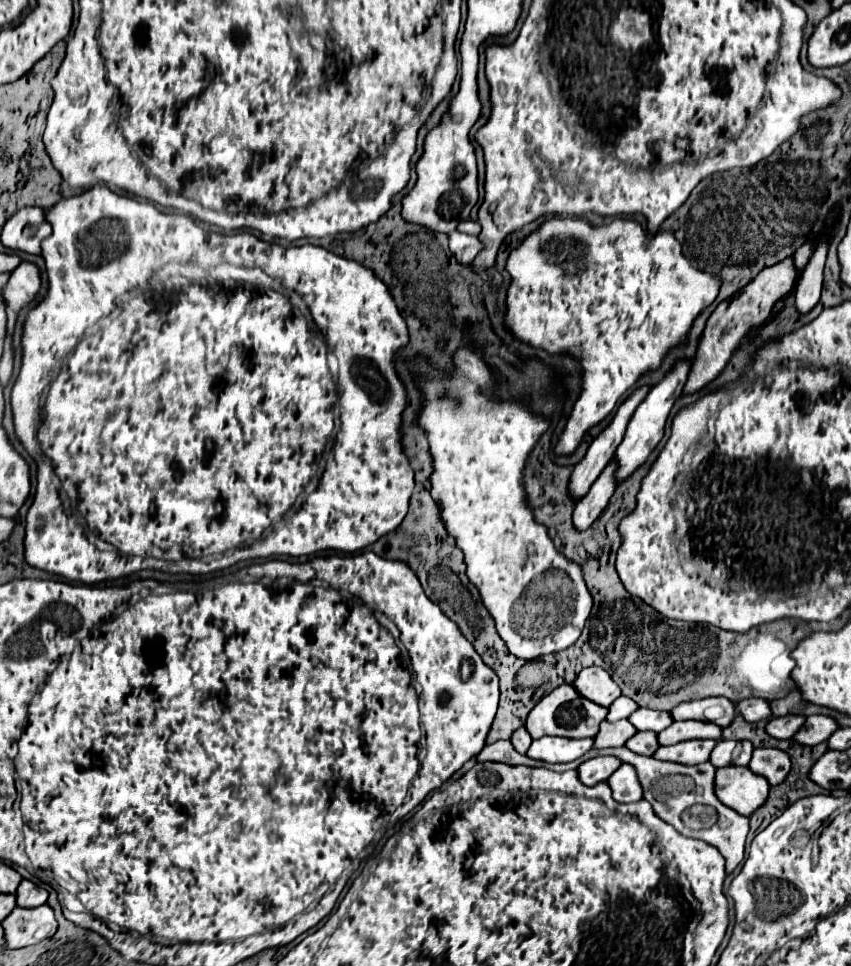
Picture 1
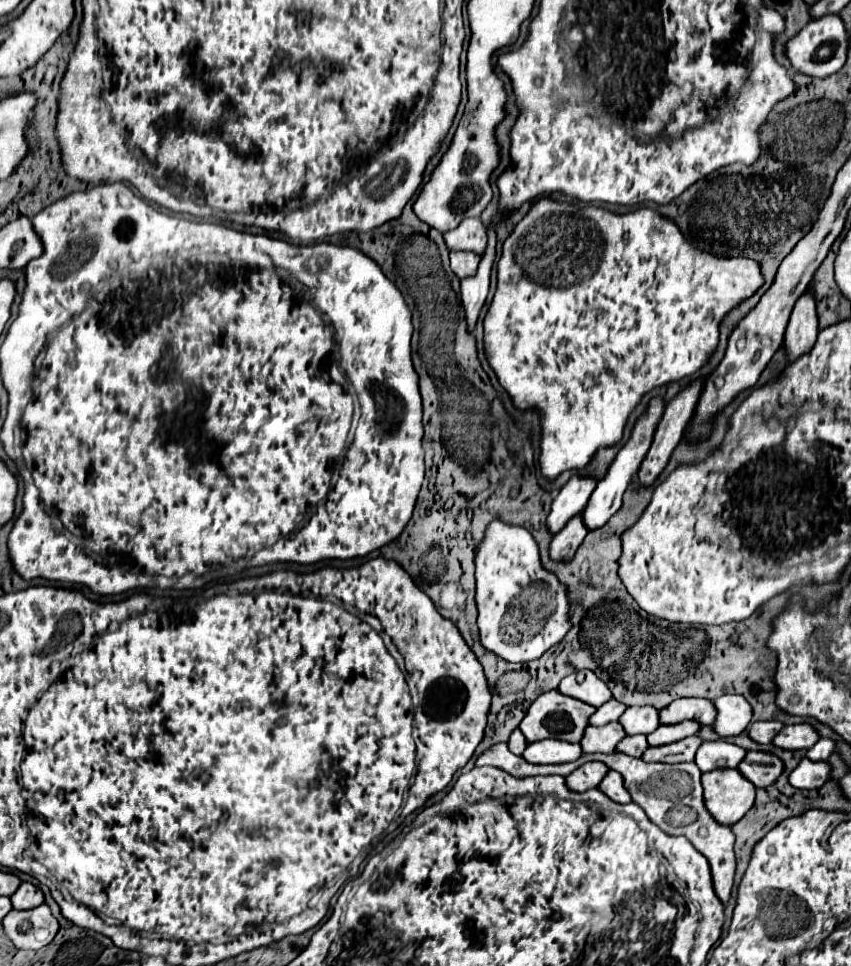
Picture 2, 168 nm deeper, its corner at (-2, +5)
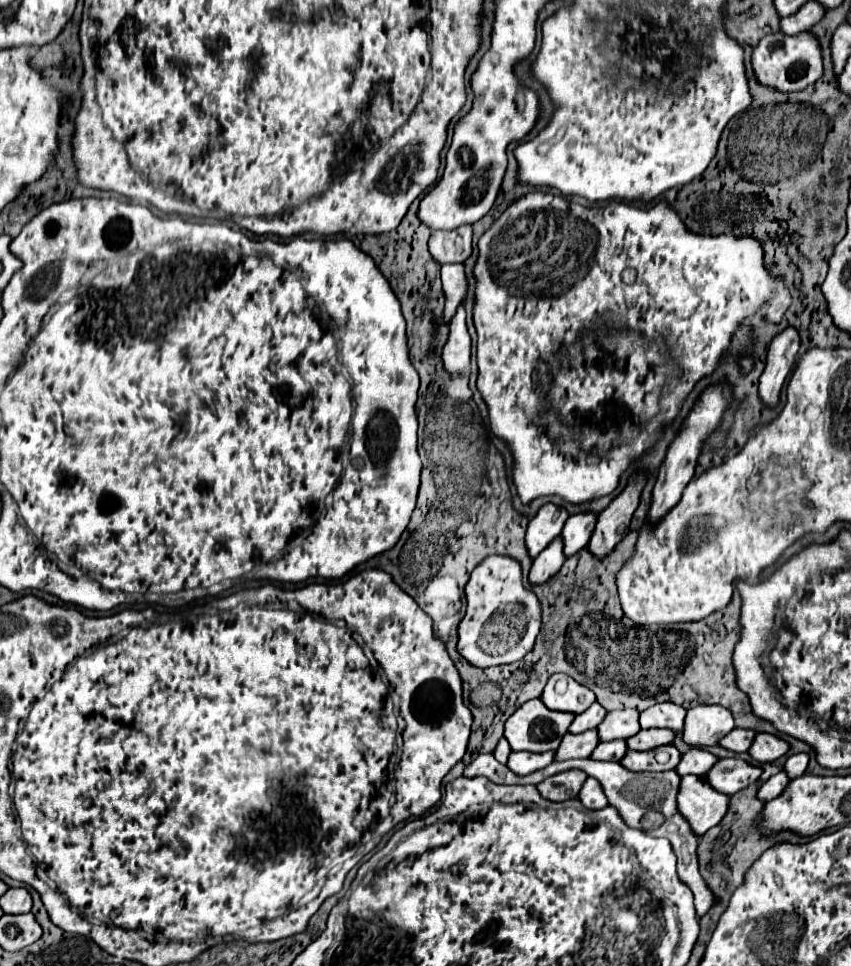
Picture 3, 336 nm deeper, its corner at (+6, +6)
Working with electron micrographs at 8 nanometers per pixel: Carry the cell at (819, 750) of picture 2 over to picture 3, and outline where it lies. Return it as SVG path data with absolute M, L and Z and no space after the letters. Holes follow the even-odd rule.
M792 754L784 764L784 772L788 774L790 780L794 780L806 772L806 766L808 766L808 754Z

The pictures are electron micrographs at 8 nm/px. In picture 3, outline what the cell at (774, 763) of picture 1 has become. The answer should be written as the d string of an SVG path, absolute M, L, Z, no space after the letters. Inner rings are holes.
M726 758L718 760L704 778L714 790L720 790L722 794L736 794L738 790L756 782L760 774L762 770L758 766L746 764L742 758Z

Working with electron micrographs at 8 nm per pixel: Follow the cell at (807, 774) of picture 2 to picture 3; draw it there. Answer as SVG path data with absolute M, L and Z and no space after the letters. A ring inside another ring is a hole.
M778 772L776 776L772 776L768 782L764 782L760 788L758 788L758 798L768 802L768 800L774 800L786 786L788 786L788 778L784 772Z

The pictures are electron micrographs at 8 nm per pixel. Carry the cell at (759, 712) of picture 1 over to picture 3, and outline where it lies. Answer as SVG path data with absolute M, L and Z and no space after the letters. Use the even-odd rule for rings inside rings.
M696 706L686 714L682 738L692 748L704 748L714 746L732 728L734 718L730 710L722 706Z

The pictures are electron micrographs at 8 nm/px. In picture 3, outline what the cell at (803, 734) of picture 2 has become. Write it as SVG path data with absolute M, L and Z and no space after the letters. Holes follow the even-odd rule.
M756 734L754 736L754 742L748 750L748 754L760 762L760 764L766 764L766 762L776 762L778 758L782 758L784 754L788 752L788 744L782 740L782 738L776 738L772 734Z

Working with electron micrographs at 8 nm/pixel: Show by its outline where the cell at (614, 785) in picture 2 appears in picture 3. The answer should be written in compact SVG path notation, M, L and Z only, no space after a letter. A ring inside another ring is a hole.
M586 778L584 786L582 786L580 792L578 792L578 800L580 800L582 806L588 808L588 810L600 810L600 808L608 806L606 796L604 796L604 792L602 792L602 786L600 786L594 778Z

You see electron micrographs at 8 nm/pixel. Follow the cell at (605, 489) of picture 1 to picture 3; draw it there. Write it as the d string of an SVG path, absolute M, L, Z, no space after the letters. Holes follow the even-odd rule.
M556 538L546 550L538 554L538 558L532 562L528 580L530 584L544 584L548 582L564 564L564 554L562 554L562 540Z

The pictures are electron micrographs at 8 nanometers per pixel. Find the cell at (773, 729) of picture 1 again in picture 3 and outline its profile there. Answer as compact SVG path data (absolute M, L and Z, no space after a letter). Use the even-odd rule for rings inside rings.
M734 728L732 732L728 732L720 742L718 746L730 750L730 752L736 752L736 754L742 754L742 752L748 752L752 740L754 740L756 732L754 730L742 730L742 728Z

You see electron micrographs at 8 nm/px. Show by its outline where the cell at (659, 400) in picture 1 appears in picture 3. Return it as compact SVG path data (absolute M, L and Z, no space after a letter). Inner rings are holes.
M574 514L566 520L562 530L562 542L564 542L564 556L570 558L572 554L578 554L590 540L592 530L596 524L596 514Z

